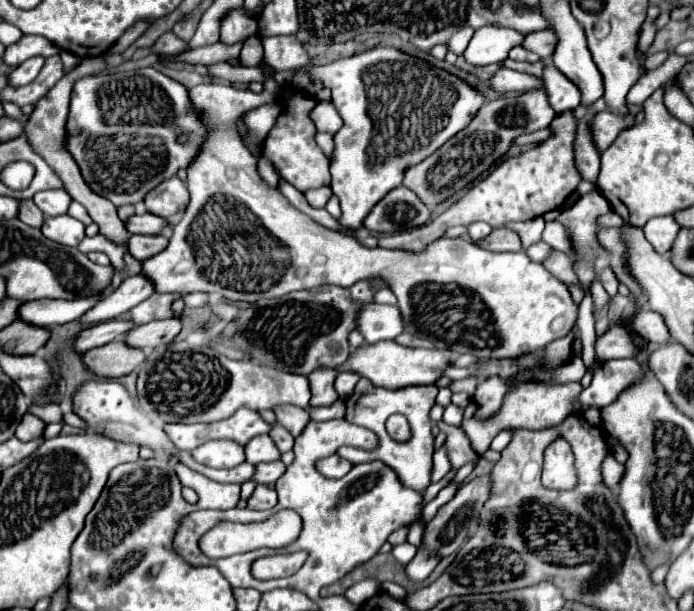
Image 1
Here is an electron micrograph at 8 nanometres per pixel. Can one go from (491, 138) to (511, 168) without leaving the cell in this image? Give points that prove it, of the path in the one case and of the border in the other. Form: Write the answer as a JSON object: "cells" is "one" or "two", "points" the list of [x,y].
{"cells":"two","points":[[463,192],[469,186],[471,186],[471,184],[478,181],[478,179],[482,179],[482,177],[484,177],[486,173],[489,173],[502,160]]}

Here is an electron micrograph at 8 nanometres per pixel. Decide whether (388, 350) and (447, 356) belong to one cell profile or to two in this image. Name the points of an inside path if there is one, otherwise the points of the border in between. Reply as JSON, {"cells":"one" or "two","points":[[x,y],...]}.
{"cells":"one","points":[[419,357]]}

